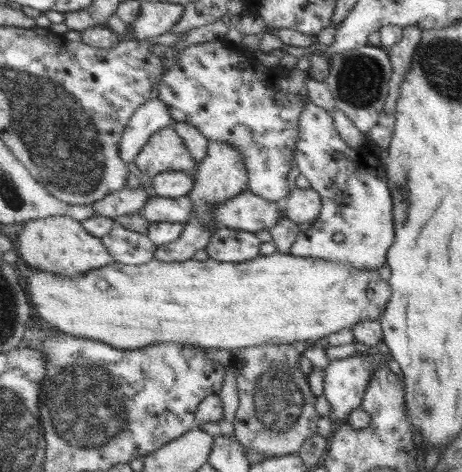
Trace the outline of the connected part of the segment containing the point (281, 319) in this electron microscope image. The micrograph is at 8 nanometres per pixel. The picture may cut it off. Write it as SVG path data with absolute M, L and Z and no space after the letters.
M274 252L271 255L260 255L254 260L243 263L224 263L211 258L206 261L197 261L196 258L193 258L184 262L160 262L160 260L154 259L144 265L125 265L124 263L115 262L76 277L62 277L58 274L42 272L32 268L30 273L27 278L27 287L31 300L34 301L38 317L49 321L52 325L56 325L64 334L104 341L115 348L127 350L145 348L149 345L161 343L180 343L197 345L208 349L226 349L236 353L240 349L258 345L291 344L296 343L296 341L324 342L333 333L340 333L343 329L353 330L357 323L366 319L380 320L386 311L389 299L392 297L391 285L388 281L382 279L376 270L359 270L350 267L350 265L334 263L334 261L314 259L314 257L296 257L291 254L284 255L280 252Z

